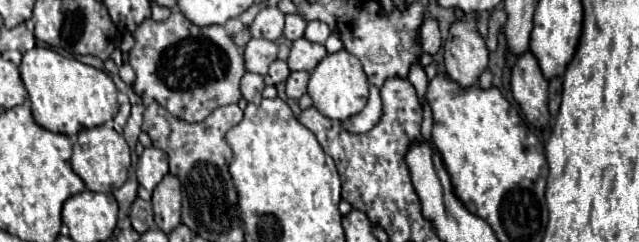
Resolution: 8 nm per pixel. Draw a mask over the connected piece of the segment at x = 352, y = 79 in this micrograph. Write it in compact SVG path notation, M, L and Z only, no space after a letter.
M345 49L333 53L333 55L327 55L315 67L315 71L311 73L307 93L313 99L313 107L317 111L321 111L329 119L343 121L343 119L347 119L351 115L357 115L365 107L367 97L369 97L369 93L367 93L367 77L363 73L361 61L355 55L351 55L349 51L345 51Z

